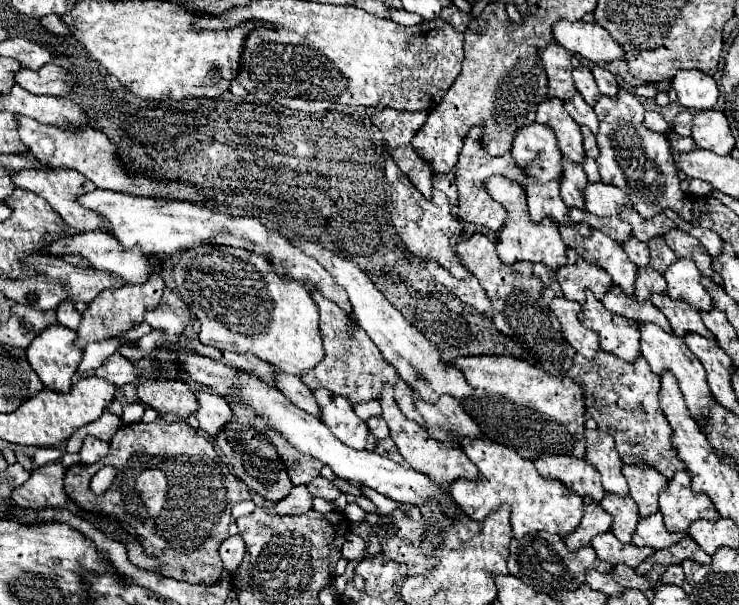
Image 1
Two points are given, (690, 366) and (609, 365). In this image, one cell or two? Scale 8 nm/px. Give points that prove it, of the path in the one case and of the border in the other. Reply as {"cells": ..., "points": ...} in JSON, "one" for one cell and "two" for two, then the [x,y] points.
{"cells":"two","points":[[642,355],[644,361],[647,361],[648,365],[651,367],[652,373],[655,373],[657,374],[657,376],[661,377]]}

